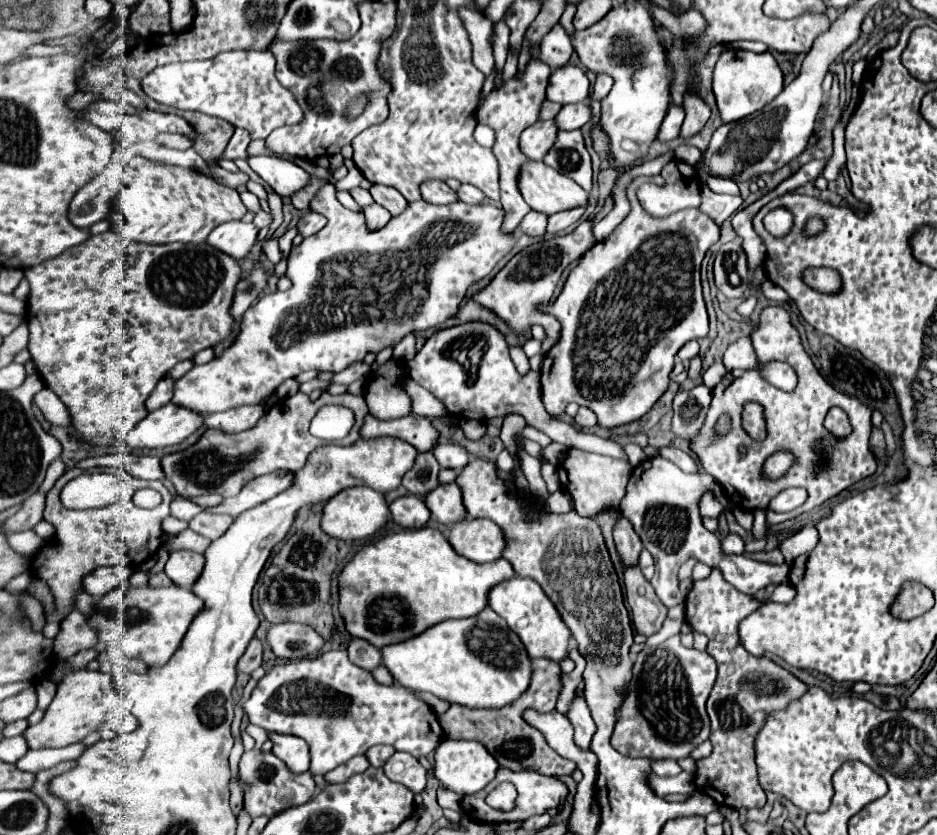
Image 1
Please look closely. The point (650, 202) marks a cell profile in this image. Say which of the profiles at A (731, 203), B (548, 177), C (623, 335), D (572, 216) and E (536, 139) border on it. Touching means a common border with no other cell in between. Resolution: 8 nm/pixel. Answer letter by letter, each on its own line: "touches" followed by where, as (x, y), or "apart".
A: touches (700, 194)
B: apart
C: touches (659, 185)
D: apart
E: apart

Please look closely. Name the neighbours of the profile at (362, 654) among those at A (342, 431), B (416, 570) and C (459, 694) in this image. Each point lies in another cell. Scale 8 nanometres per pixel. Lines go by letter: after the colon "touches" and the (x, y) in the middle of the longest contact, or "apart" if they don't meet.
A: apart
B: touches (367, 641)
C: touches (381, 656)

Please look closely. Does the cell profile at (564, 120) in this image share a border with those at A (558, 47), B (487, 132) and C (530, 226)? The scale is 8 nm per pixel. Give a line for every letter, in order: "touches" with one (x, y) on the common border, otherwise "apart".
A: apart
B: apart
C: apart

